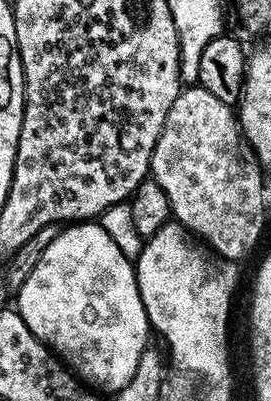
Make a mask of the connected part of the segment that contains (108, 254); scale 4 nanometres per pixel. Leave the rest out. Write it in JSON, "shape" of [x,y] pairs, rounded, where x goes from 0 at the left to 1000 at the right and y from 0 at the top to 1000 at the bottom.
{"shape":[[[262,556],[221,569],[207,581],[218,584],[162,616],[159,633],[144,643],[137,638],[125,643],[107,696],[92,696],[92,706],[63,726],[63,741],[70,741],[63,778],[77,786],[77,796],[92,796],[107,825],[122,825],[133,845],[155,850],[177,870],[214,883],[310,953],[410,950],[421,940],[439,940],[435,945],[465,943],[531,890],[539,870],[528,868],[542,860],[542,830],[550,833],[550,793],[542,771],[528,763],[528,733],[513,728],[502,663],[491,658],[487,643],[446,636],[446,616],[432,616],[432,606],[417,606],[417,596],[402,596],[402,586],[380,574],[380,564],[362,556]]]}

